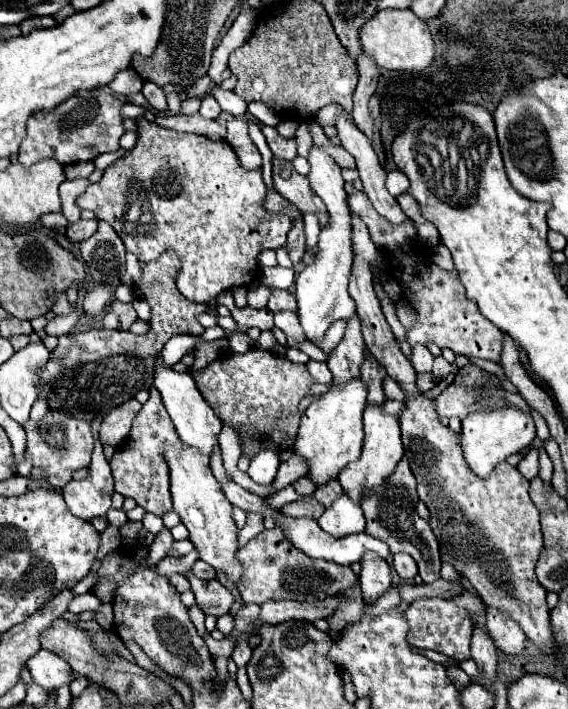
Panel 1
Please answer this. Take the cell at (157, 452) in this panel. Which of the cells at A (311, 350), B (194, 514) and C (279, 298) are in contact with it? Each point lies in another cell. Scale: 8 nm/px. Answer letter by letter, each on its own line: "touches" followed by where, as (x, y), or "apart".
A: apart
B: touches (168, 473)
C: apart

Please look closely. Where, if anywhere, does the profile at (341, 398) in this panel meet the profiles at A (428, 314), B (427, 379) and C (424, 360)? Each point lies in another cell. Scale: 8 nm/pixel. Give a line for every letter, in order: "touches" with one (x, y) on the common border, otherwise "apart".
A: apart
B: apart
C: apart

